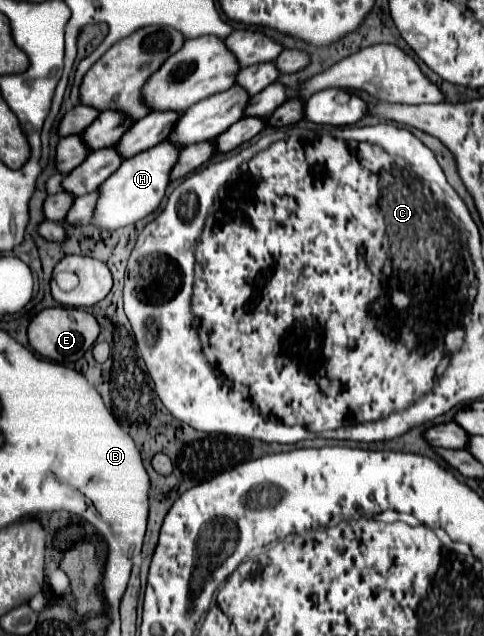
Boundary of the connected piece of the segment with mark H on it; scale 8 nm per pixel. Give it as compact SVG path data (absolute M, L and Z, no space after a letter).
M163 140L161 144L127 158L119 166L119 170L115 174L111 174L99 186L101 196L99 196L99 204L95 208L95 224L99 228L117 230L117 228L135 224L137 220L149 216L161 204L161 200L165 196L165 188L169 184L171 168L179 160L179 150L181 150L179 146L171 144L169 140Z

